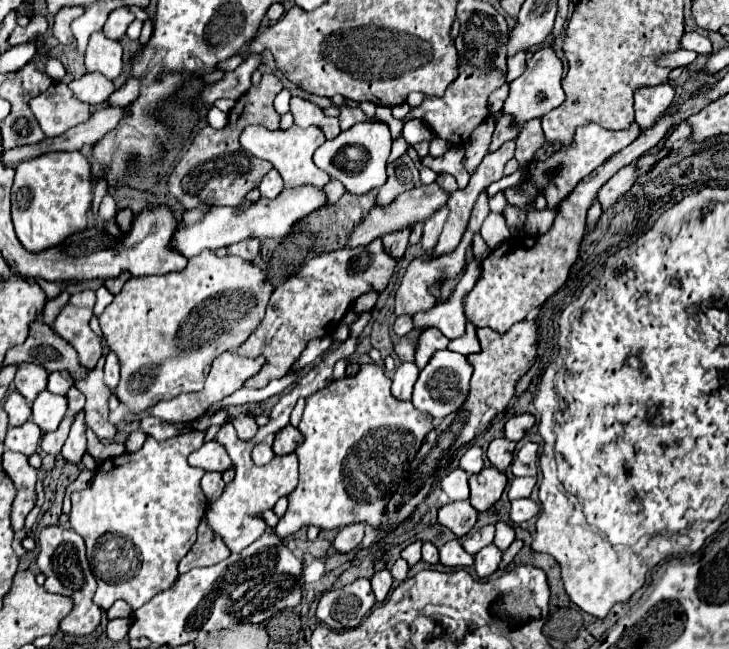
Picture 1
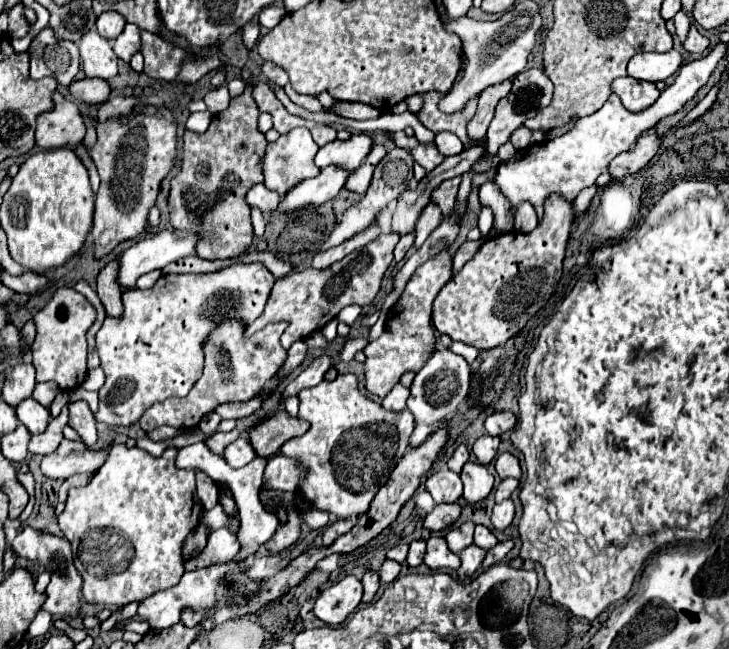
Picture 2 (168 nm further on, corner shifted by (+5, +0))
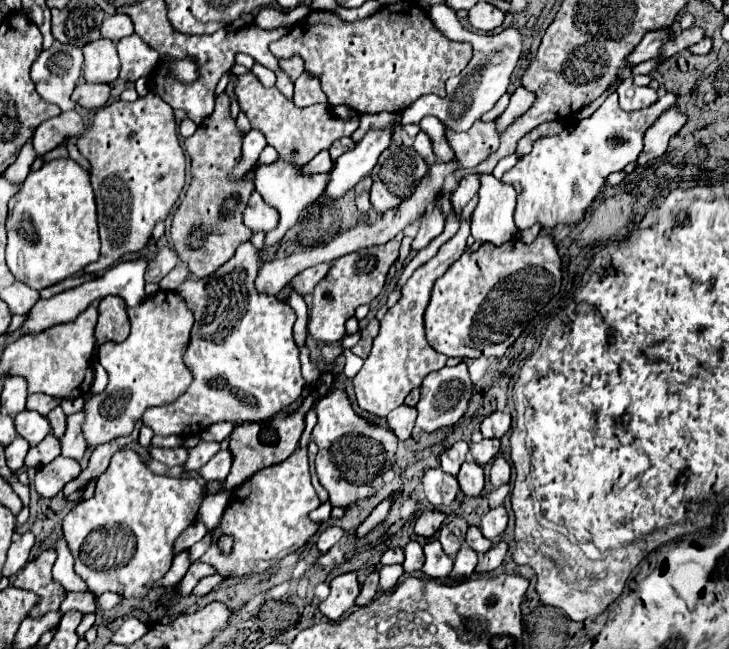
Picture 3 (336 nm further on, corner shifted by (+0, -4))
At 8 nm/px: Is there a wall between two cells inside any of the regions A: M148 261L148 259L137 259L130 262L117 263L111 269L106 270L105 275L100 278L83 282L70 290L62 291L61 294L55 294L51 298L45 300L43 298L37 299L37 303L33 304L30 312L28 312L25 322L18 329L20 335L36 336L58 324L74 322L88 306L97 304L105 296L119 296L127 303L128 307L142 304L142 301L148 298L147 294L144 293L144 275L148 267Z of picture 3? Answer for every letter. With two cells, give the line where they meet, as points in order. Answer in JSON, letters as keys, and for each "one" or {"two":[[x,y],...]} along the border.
{"A":"one"}

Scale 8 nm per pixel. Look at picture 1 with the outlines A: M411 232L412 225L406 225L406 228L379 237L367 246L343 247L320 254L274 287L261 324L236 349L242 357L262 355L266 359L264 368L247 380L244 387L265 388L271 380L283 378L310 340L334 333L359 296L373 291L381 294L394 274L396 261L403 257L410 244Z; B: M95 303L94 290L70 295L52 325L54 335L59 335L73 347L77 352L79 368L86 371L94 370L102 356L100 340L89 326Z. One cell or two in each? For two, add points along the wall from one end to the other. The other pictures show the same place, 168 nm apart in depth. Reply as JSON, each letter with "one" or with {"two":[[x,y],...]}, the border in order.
{"A":{"two":[[382,237],[381,243],[383,247],[396,260]]},"B":"one"}

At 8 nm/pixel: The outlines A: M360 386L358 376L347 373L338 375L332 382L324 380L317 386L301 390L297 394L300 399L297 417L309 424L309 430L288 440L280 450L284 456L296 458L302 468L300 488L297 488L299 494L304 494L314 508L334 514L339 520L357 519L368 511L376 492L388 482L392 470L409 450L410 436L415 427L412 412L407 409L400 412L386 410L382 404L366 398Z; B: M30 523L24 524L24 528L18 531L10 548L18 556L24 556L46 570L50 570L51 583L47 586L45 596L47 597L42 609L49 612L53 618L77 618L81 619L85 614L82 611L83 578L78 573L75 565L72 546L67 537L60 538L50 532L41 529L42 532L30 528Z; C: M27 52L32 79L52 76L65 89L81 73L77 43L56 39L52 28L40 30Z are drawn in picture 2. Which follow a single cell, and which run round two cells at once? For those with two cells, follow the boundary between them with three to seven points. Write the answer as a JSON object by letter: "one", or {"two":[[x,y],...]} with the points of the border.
{"A":"one","B":"one","C":"one"}

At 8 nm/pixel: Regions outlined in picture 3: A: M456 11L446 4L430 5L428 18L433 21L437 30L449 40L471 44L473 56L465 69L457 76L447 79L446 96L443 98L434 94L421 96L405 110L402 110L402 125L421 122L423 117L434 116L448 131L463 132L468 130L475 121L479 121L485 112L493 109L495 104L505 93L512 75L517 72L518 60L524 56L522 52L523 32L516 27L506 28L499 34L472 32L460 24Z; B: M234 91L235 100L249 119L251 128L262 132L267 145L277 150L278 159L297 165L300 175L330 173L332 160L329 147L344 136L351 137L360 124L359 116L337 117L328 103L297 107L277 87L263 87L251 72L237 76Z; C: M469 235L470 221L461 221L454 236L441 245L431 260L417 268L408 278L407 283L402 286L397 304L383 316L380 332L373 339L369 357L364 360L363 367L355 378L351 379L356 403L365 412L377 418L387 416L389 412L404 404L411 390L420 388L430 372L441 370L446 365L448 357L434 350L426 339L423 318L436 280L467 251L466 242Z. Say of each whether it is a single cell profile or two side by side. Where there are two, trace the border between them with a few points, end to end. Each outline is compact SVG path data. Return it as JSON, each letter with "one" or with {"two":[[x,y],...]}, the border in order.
{"A":"one","B":{"two":[[328,151],[326,149],[319,151],[299,168]]},"C":"one"}

